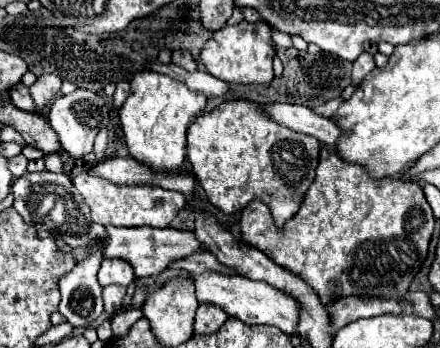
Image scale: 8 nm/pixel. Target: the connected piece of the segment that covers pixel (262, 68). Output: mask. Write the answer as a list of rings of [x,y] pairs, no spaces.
[[[242,21],[232,27],[224,27],[216,31],[206,47],[200,53],[206,71],[222,81],[240,83],[240,85],[264,85],[274,79],[272,59],[274,59],[274,43],[270,39],[270,25],[264,21]]]

